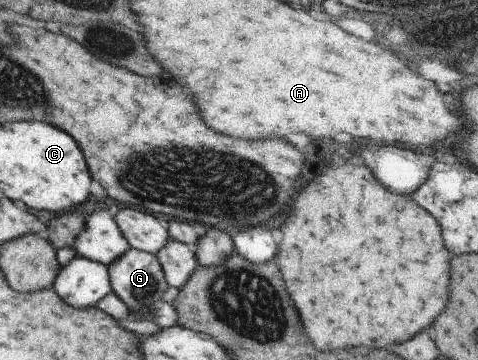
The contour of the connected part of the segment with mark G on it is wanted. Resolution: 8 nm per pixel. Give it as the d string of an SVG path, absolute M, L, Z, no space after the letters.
M130 247L130 251L122 255L109 268L113 292L123 301L128 309L134 309L134 311L142 311L144 307L150 309L152 305L162 301L166 289L171 287L166 279L165 268L161 259L158 259L157 254L148 251Z

